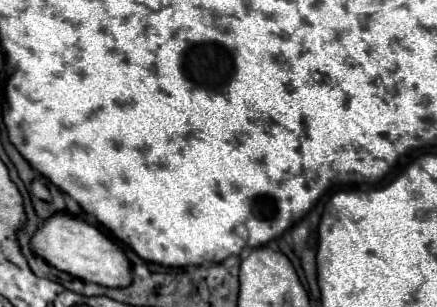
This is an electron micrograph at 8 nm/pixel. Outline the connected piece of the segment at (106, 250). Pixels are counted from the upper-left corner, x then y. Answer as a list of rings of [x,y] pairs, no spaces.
[[[68,214],[50,216],[32,238],[32,248],[46,262],[62,272],[72,274],[84,282],[94,282],[104,288],[126,288],[132,284],[132,264],[124,256],[124,250],[106,238],[96,226],[86,224],[80,218]]]

